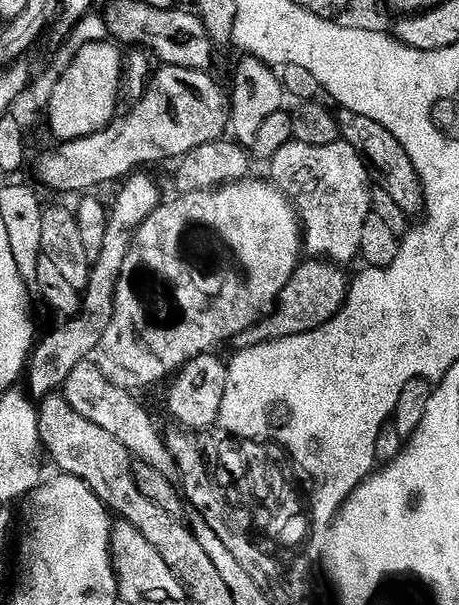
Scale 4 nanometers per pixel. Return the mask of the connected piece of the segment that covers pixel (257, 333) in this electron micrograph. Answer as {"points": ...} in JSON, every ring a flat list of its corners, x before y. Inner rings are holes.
{"points":[[328,260,302,261,291,276,287,287,287,297,277,299,275,309,253,329,243,335,245,346,257,346,260,342,274,342,287,336,306,334,327,324,341,310,349,297,347,278,340,265],[289,298,289,302,288,299]]}

